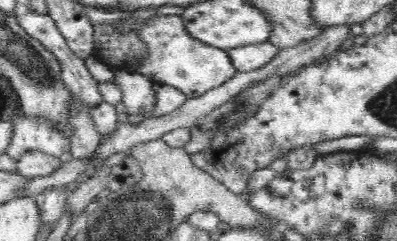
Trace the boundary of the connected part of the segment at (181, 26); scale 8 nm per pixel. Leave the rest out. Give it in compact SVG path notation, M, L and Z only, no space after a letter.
M156 16L144 21L141 40L147 45L148 57L136 68L152 81L178 88L187 98L197 98L221 86L237 74L228 51L209 46L193 38L182 16Z

